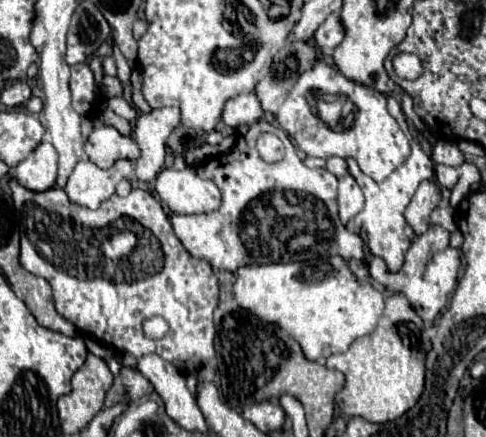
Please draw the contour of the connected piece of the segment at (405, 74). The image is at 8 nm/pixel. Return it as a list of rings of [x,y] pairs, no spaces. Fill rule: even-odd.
[[[397,53],[392,61],[394,71],[400,78],[417,79],[423,71],[421,59],[413,53]]]

